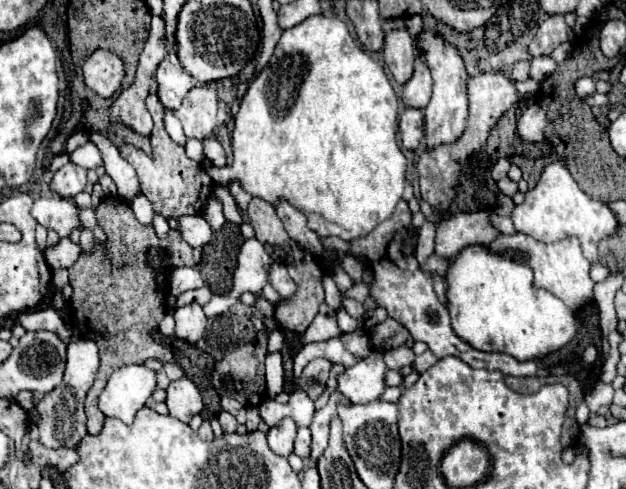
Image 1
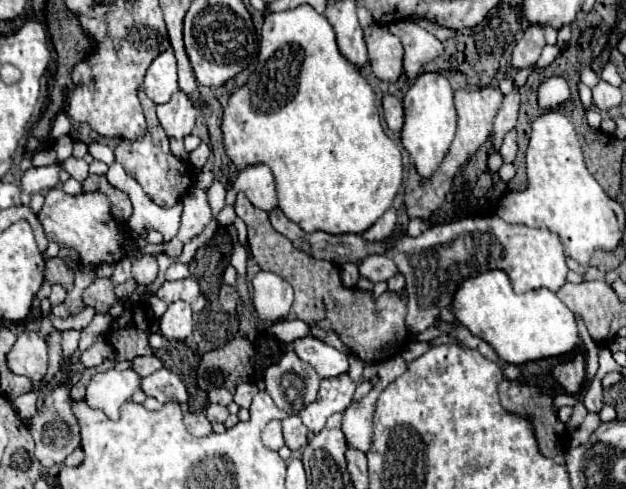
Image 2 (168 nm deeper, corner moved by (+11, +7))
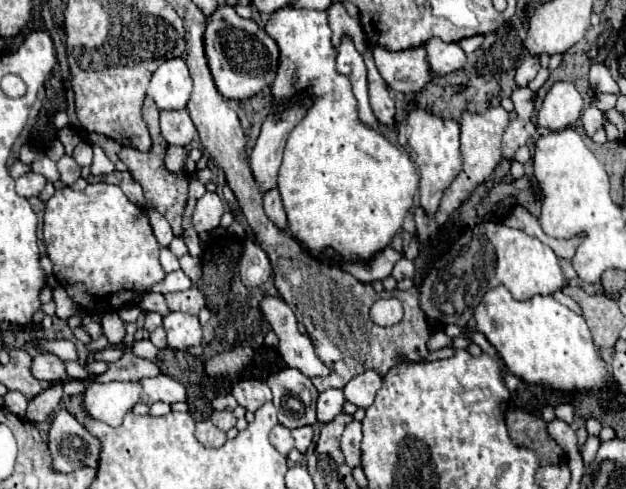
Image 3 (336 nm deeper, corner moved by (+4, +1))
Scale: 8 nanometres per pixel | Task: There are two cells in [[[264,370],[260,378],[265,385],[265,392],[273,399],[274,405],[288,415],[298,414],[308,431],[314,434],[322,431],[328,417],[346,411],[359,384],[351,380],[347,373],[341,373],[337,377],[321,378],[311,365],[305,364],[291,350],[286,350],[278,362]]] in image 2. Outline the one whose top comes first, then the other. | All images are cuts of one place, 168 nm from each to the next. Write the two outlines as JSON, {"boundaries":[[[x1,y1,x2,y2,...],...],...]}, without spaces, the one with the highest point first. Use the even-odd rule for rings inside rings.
{"boundaries":[[[286,350,278,362,264,368,260,378,274,405,288,415,297,415,317,399,322,378,315,369]],[[347,373,322,378,317,399,298,413,308,431,319,433,325,427,328,417,346,411,351,405,358,384]]]}

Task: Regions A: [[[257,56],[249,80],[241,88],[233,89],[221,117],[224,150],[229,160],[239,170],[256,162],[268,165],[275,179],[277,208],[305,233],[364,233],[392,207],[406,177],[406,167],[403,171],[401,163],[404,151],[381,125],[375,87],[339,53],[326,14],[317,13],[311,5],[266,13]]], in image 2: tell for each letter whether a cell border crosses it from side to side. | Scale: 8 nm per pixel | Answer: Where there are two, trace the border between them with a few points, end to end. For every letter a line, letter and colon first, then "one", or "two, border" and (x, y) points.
A: one

